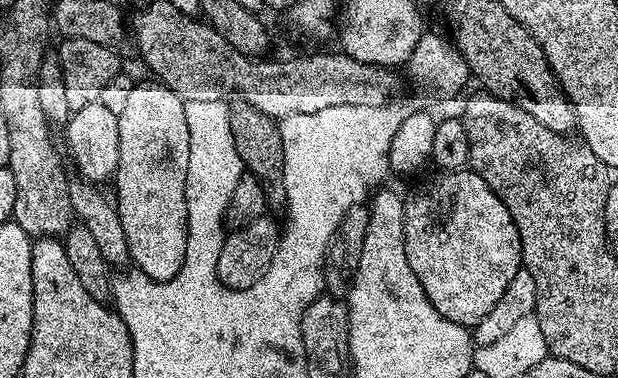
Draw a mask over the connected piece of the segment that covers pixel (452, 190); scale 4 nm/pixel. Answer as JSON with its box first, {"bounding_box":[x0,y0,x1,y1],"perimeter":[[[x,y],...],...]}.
{"bounding_box":[404,168,522,327],"perimeter":[[[464,168],[457,173],[441,171],[436,175],[438,177],[423,182],[410,197],[404,198],[407,263],[411,263],[411,271],[415,271],[415,279],[419,279],[431,307],[435,307],[443,319],[472,327],[503,299],[507,283],[511,283],[522,268],[519,231],[515,219],[511,219],[511,211],[503,207],[499,195],[495,195],[477,173]]]}

